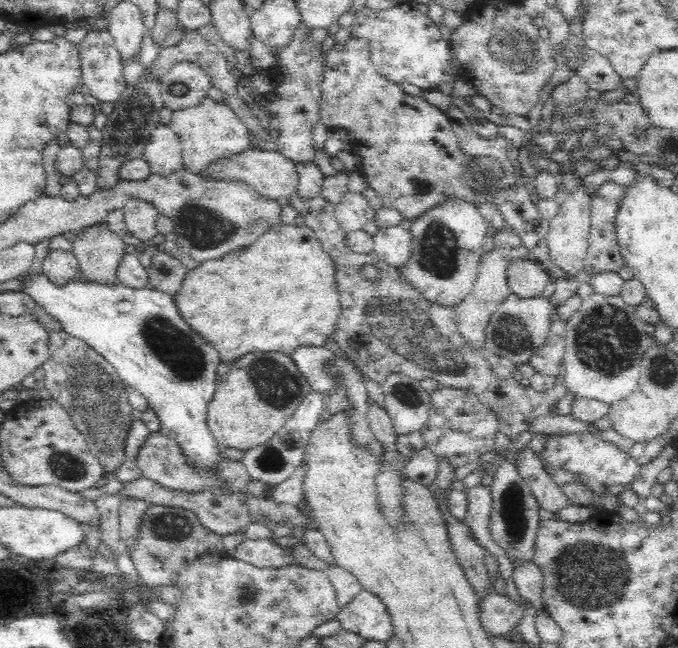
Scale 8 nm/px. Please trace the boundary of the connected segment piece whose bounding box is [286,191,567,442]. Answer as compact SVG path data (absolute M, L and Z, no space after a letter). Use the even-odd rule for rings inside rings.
M297 191L286 199L304 217L306 226L316 232L320 243L338 265L336 278L342 312L334 339L370 379L382 384L389 374L402 373L419 381L430 378L442 386L471 388L482 402L497 412L501 422L499 431L512 442L529 430L536 418L556 412L558 400L567 390L563 358L553 384L546 390L536 390L531 385L524 387L512 377L498 376L485 352L460 333L456 305L432 302L405 274L386 265L375 251L369 254L352 251L348 247L348 232L335 220L335 206L330 202L320 196L304 198ZM368 266L376 270L376 278L364 274Z

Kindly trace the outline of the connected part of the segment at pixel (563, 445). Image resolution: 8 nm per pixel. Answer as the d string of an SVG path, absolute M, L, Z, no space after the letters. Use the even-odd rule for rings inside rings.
M592 433L548 436L542 455L546 461L550 461L554 469L577 473L583 482L600 491L607 485L630 484L638 479L644 470L644 466L640 466L629 453L622 451L614 443L595 437Z

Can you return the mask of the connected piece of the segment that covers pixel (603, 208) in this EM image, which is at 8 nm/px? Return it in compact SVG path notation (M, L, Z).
M608 180L594 187L592 228L584 262L585 270L592 274L618 272L625 266L616 237L615 214L626 188Z

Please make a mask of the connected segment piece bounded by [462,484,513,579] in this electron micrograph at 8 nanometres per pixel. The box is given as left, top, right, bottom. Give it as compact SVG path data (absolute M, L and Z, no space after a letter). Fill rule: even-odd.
M482 484L465 490L467 493L466 514L462 523L470 531L472 539L487 552L495 557L499 564L499 571L504 579L512 578L512 563L508 562L506 553L494 540L491 528L491 510L493 507L490 487Z

